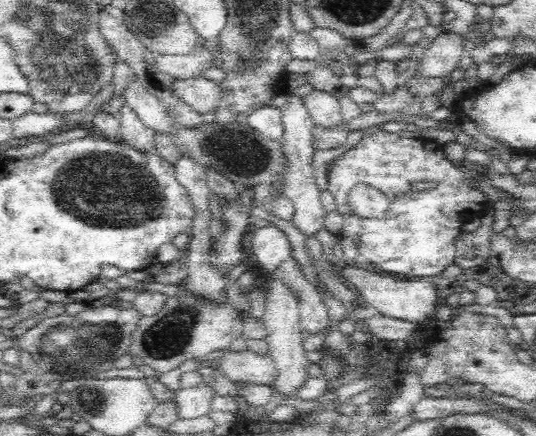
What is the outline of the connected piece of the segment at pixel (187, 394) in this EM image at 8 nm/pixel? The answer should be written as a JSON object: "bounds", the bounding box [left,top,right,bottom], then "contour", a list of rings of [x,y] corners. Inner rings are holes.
{"bounds":[174,385,213,419],"contour":[[[208,385],[178,390],[174,397],[177,419],[194,419],[210,413],[209,401],[213,393]]]}

